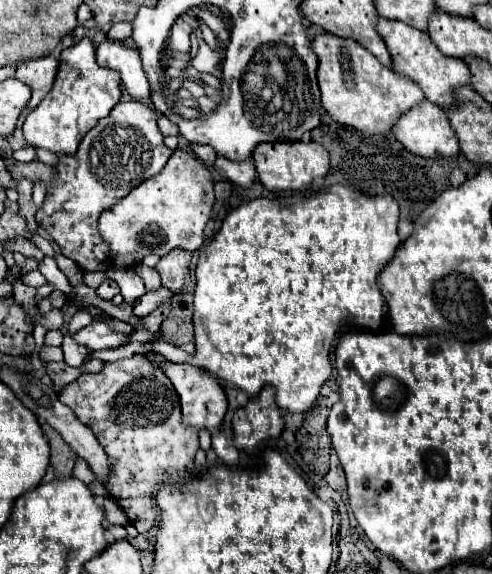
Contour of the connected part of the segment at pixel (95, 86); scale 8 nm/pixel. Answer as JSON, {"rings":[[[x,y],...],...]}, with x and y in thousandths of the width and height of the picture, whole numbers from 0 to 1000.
{"rings":[[[167,66],[159,77],[126,87],[122,94],[126,125],[114,132],[106,157],[89,174],[53,202],[45,230],[53,251],[65,258],[89,258],[114,268],[154,268],[163,244],[183,230],[199,209],[215,206],[244,174],[244,136],[232,122],[203,118],[191,98],[191,77]]]}

